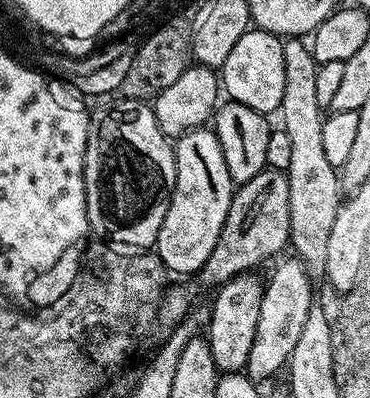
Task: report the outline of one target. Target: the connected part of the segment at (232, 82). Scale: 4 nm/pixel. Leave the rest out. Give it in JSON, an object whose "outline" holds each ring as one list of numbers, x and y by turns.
{"outline":[[250,27,243,39,231,47,231,55,227,55,227,59,219,66,219,81,228,100,243,103,243,107,251,107,251,111,276,114,281,107,285,83,282,38]]}

